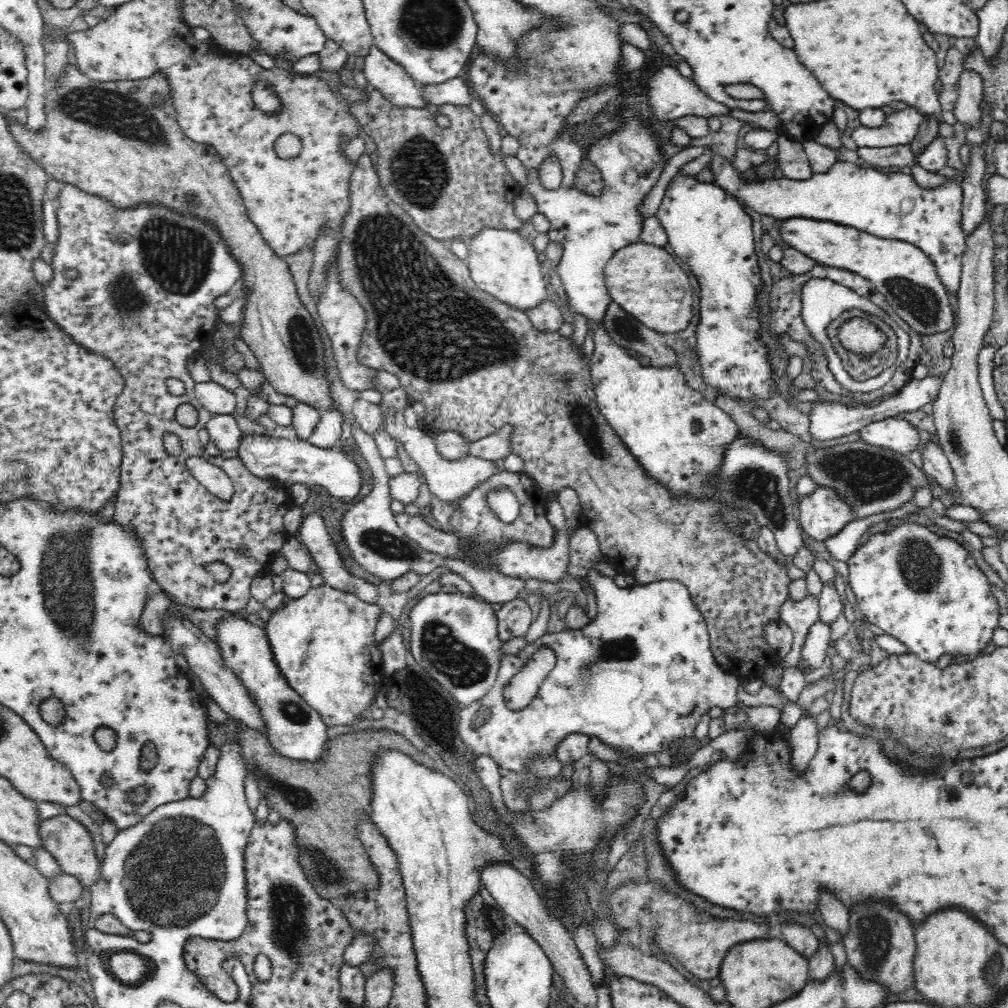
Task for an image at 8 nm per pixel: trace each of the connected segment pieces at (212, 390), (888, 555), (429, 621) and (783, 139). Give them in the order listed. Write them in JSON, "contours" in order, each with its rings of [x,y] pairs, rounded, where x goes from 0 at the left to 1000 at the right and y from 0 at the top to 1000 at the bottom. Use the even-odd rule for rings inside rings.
{"contours":[[[[210,377],[194,380],[193,392],[197,400],[210,412],[230,411],[233,408],[232,390]]],[[[894,519],[894,521],[888,522],[884,527],[863,531],[861,537],[852,542],[839,559],[842,563],[842,580],[848,589],[849,600],[857,608],[860,617],[864,622],[869,620],[877,625],[878,629],[883,629],[883,631],[893,635],[901,643],[902,648],[909,649],[915,656],[927,659],[938,649],[947,651],[949,656],[956,658],[976,650],[974,645],[983,638],[985,627],[991,622],[992,604],[988,592],[982,586],[983,580],[978,570],[970,563],[970,561],[964,555],[964,551],[960,549],[956,541],[950,539],[950,537],[947,537],[944,533],[934,533],[923,527],[921,523],[911,519]]],[[[434,587],[417,594],[407,605],[407,650],[456,698],[468,700],[490,680],[495,667],[499,638],[494,634],[492,606],[487,598],[456,588]]],[[[773,132],[773,137],[770,140],[773,152],[769,158],[779,177],[801,179],[807,175],[796,140],[790,140],[777,132]]]]}

